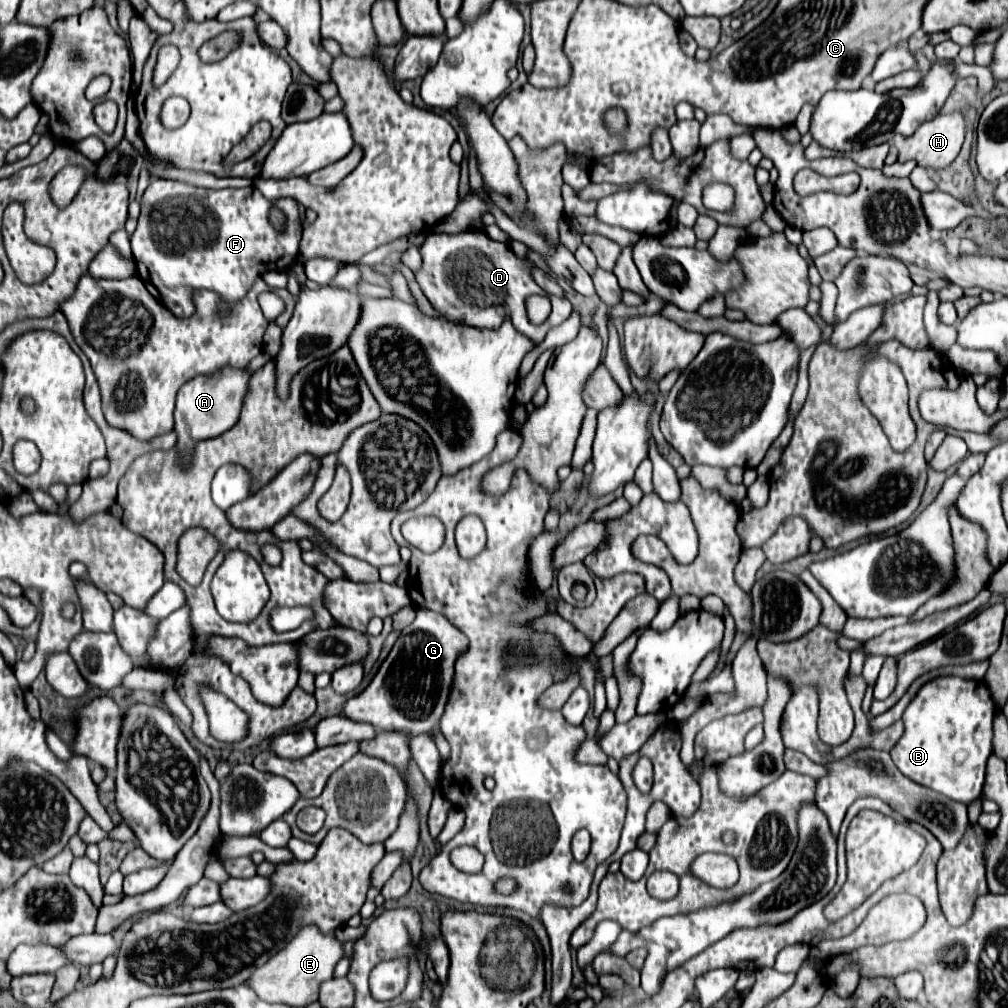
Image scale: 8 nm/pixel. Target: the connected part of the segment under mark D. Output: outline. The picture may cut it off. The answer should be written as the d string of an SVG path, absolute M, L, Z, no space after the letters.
M464 231L456 235L430 233L420 247L420 253L422 267L416 271L416 283L430 305L452 323L478 329L498 329L504 317L510 317L512 325L520 333L530 337L534 343L542 343L546 333L564 323L572 313L570 303L550 295L552 311L548 319L542 325L532 325L526 315L526 297L546 295L546 291L532 279L534 263L530 259L516 257L508 243L498 243L484 231Z

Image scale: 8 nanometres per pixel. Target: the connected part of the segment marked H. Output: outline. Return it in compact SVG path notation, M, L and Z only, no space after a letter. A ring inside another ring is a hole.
M960 111L938 113L932 121L920 125L912 137L894 135L890 145L898 151L898 163L912 159L912 161L916 161L916 165L922 165L924 169L938 171L938 169L944 169L946 165L950 165L958 157L960 147L964 143L964 133L966 133L966 127L964 127L964 119L962 119Z

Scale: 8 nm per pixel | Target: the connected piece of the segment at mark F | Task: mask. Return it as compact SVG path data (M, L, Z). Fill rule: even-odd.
M156 177L156 179L152 179L152 183L148 185L148 189L146 189L146 193L144 193L140 205L142 205L142 213L140 213L140 219L138 219L138 227L136 227L134 235L132 235L132 253L134 253L138 277L144 281L146 289L150 291L150 295L152 295L156 301L160 301L168 311L172 311L176 317L190 317L190 315L196 313L196 305L194 305L192 295L194 295L194 291L198 291L198 289L216 291L216 293L222 295L222 299L224 299L226 305L232 305L234 301L242 299L242 297L248 293L248 289L252 287L252 283L254 283L254 279L256 279L258 275L262 275L264 271L288 271L288 269L296 263L296 259L298 259L298 243L300 243L300 239L302 239L302 221L300 221L300 207L298 207L298 201L294 201L294 199L290 199L290 197L284 197L284 199L276 199L276 201L274 201L274 205L276 205L278 209L282 209L282 211L288 215L288 227L286 227L284 233L274 231L274 227L270 225L270 221L268 221L268 211L270 211L270 207L272 207L272 201L266 199L256 187L246 187L246 189L218 189L218 191L216 191L216 189L204 189L204 187L194 187L194 185L180 183L180 181L170 181L170 179L160 179L160 177Z

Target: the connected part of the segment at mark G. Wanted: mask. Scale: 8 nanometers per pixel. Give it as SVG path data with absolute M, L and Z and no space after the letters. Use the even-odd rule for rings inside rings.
M416 607L414 623L400 633L370 685L344 703L342 715L352 721L370 723L376 731L404 731L410 737L436 731L440 757L442 763L446 763L450 745L444 735L438 733L438 725L448 701L454 663L462 651L466 651L466 635L462 635L462 631L458 631L444 615L438 615L438 611Z

